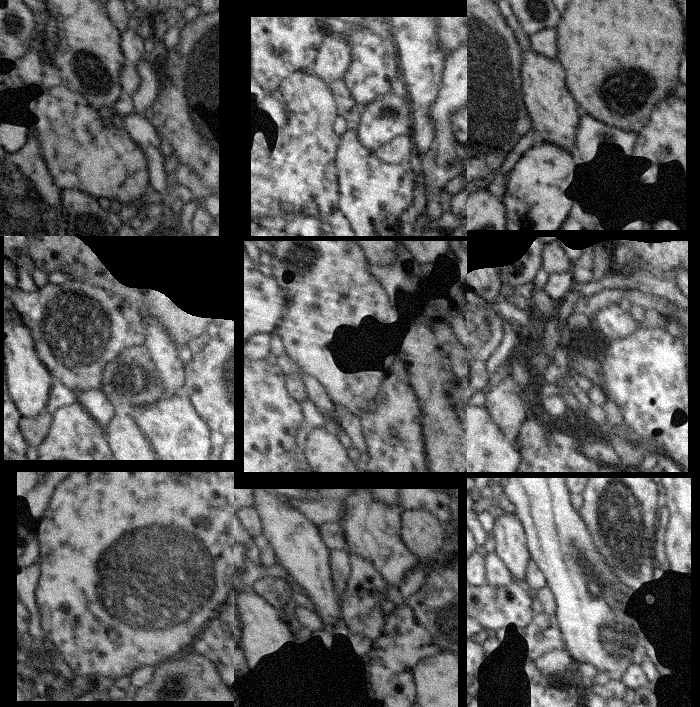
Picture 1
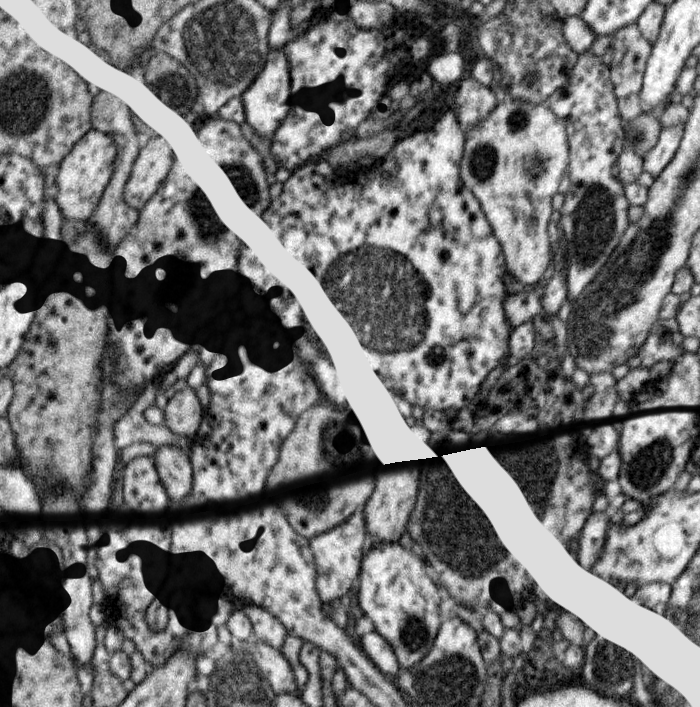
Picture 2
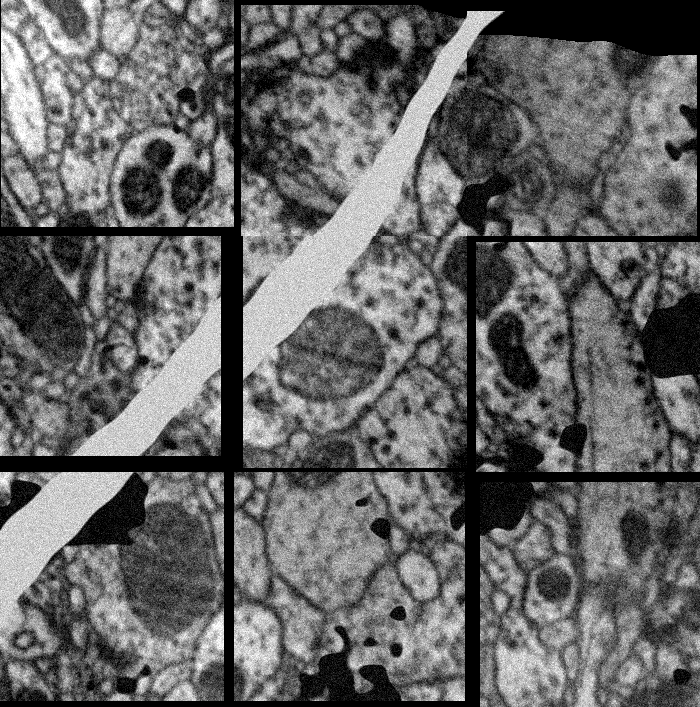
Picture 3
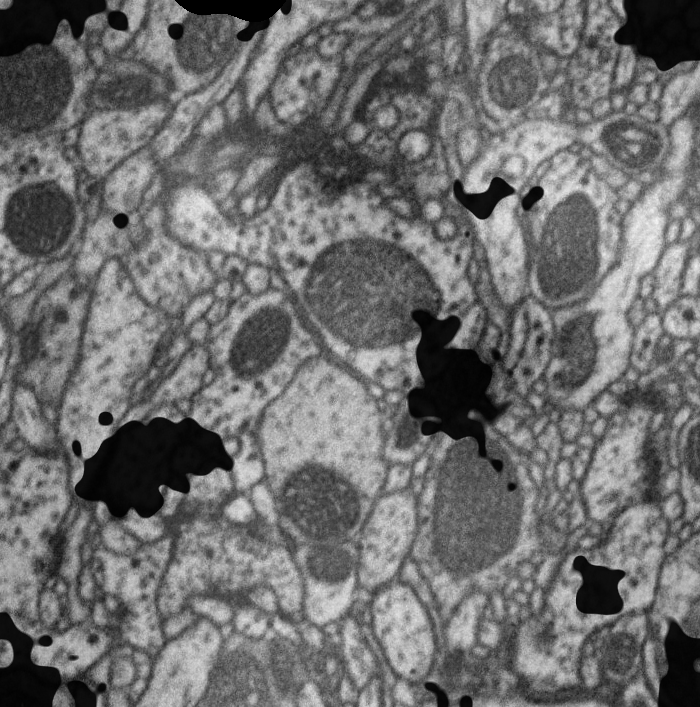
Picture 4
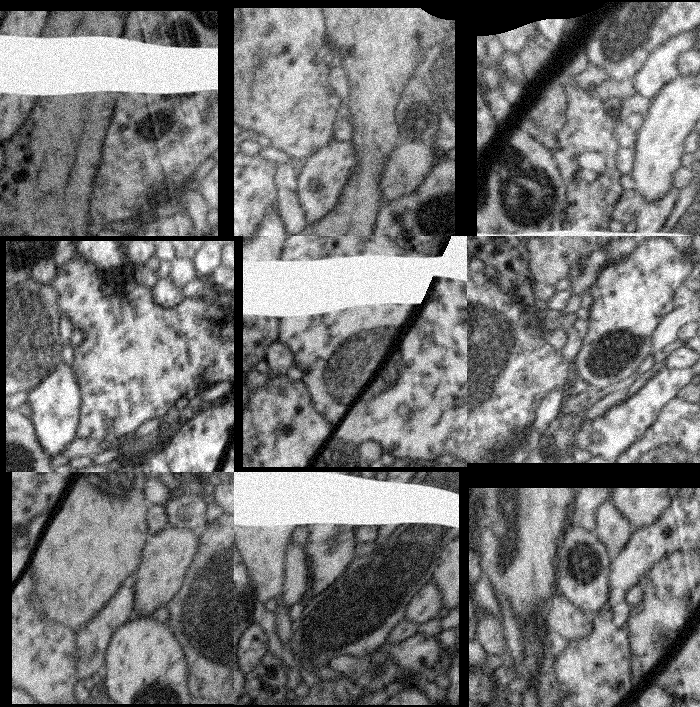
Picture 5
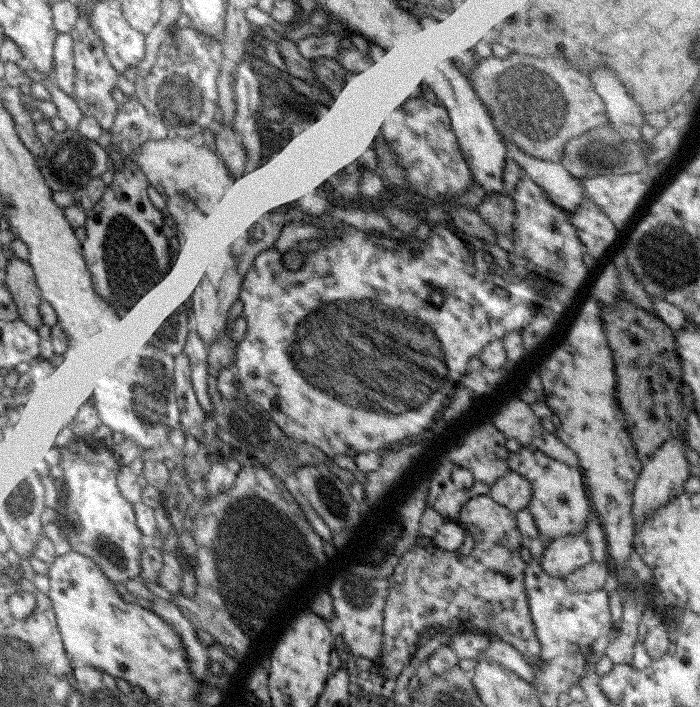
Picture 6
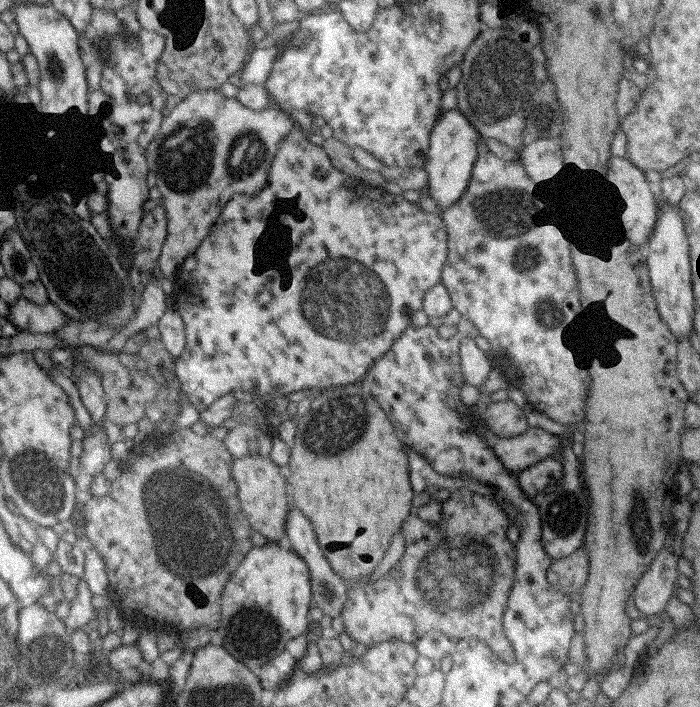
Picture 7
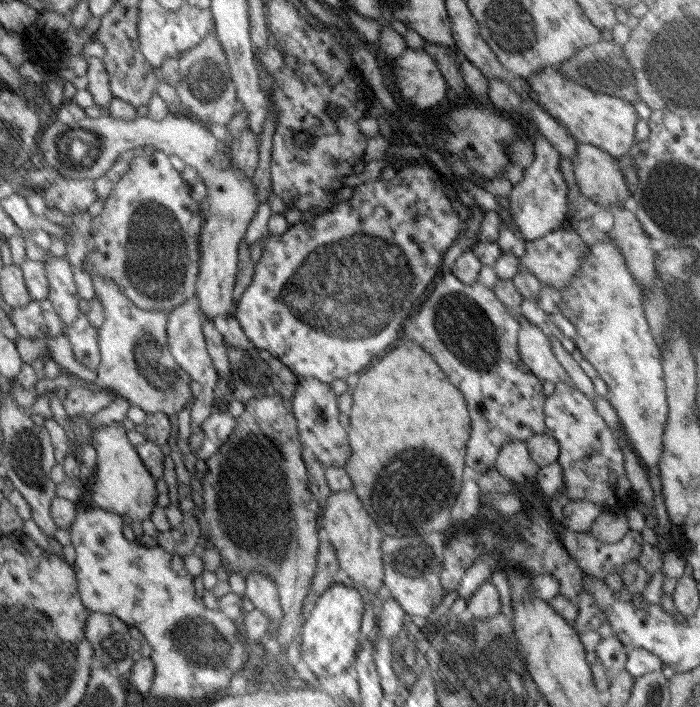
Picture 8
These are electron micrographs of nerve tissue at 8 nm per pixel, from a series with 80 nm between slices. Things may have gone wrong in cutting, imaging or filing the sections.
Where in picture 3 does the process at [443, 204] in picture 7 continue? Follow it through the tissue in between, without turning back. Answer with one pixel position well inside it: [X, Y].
[441, 188]

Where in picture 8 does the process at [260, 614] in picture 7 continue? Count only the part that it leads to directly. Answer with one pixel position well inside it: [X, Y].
[329, 642]

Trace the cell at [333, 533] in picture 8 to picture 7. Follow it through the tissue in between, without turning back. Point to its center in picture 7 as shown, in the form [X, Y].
[265, 498]

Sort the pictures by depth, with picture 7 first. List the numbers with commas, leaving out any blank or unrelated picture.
7, 5, 3, 2, 1, 6, 4, 8

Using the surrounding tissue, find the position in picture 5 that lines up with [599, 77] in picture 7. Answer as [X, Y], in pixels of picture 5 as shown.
[373, 66]

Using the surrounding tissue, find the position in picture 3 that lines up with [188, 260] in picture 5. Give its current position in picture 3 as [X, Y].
[302, 20]

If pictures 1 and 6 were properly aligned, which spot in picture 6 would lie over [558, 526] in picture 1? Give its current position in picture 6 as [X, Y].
[62, 262]

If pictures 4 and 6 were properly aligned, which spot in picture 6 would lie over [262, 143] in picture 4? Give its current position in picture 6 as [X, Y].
[481, 210]

